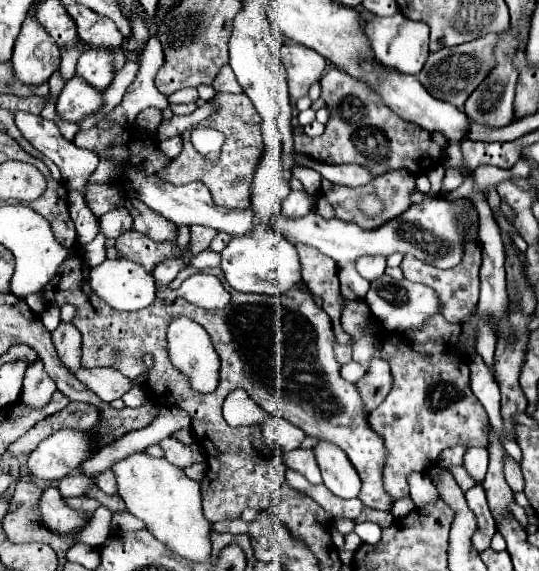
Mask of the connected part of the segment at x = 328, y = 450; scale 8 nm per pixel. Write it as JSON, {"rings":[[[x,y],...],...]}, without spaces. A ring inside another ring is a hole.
{"rings":[[[318,439],[318,443],[312,447],[314,455],[316,455],[316,463],[322,471],[322,479],[324,485],[340,499],[352,499],[358,497],[360,493],[360,477],[356,473],[356,469],[352,467],[350,459],[346,457],[346,453],[330,443],[330,441],[322,441]]]}

